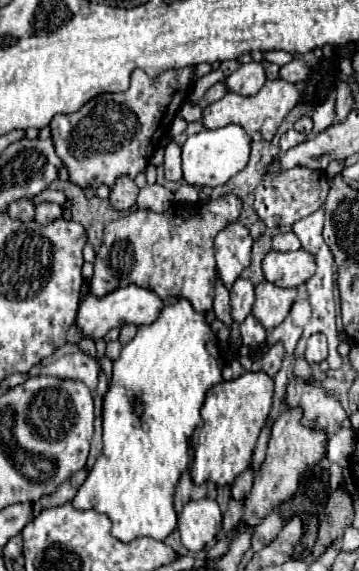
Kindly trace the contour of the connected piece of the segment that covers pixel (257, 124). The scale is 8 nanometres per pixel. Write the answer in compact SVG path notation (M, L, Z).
M276 79L276 81L268 81L256 95L252 97L246 97L246 95L240 95L240 93L232 93L228 91L222 99L218 99L216 103L210 103L204 113L202 113L202 125L206 129L218 129L218 127L226 127L230 123L234 125L240 125L246 135L254 141L270 141L282 119L288 115L288 111L296 105L298 101L298 95L300 95L300 89L298 85L292 85L292 83L286 83L282 79Z

